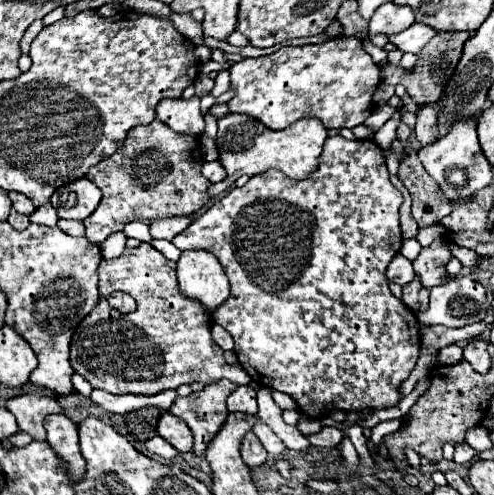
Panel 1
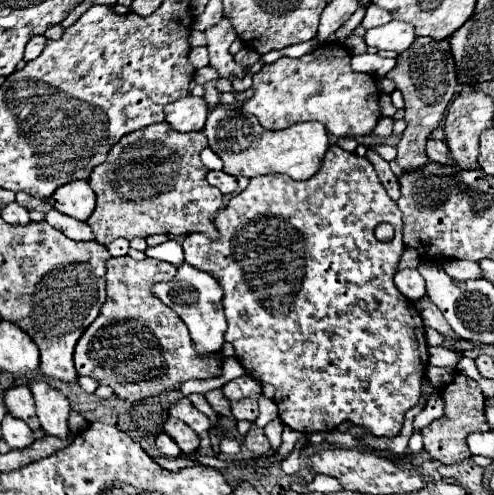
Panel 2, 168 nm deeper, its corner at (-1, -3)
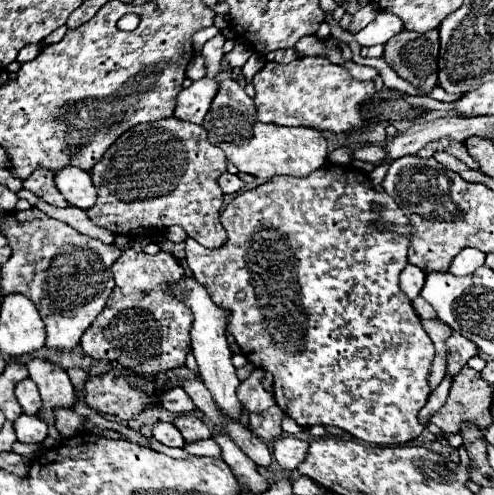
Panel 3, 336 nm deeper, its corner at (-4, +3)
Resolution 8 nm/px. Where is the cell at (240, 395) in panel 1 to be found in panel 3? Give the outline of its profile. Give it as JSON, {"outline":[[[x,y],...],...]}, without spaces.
{"outline":[[[257,368],[237,388],[237,396],[239,396],[239,400],[241,400],[241,404],[245,406],[247,412],[263,412],[263,410],[267,410],[269,406],[275,404],[273,394],[269,394],[269,392],[263,390],[261,378],[263,378],[263,370]]]}

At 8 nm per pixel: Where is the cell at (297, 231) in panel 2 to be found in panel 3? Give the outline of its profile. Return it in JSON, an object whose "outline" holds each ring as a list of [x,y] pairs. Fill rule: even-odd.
{"outline":[[[341,166],[319,168],[311,176],[303,176],[303,178],[275,176],[269,182],[265,182],[253,190],[237,194],[229,202],[225,212],[221,214],[221,224],[227,232],[227,242],[221,248],[209,250],[209,248],[199,246],[193,238],[187,238],[187,242],[185,242],[187,258],[185,260],[193,272],[193,278],[207,288],[211,300],[219,308],[229,312],[227,332],[241,346],[247,360],[251,364],[255,364],[257,368],[269,370],[275,376],[275,382],[273,382],[275,402],[287,416],[291,416],[295,422],[299,422],[299,426],[311,428],[315,424],[321,424],[321,426],[333,424],[369,444],[387,444],[387,446],[407,444],[409,440],[417,438],[425,430],[425,426],[419,424],[419,410],[427,404],[429,394],[431,394],[429,370],[431,370],[431,362],[435,358],[435,348],[433,348],[431,338],[423,330],[421,320],[413,312],[411,300],[399,288],[399,274],[407,266],[407,250],[409,250],[411,240],[407,236],[399,236],[395,232],[381,232],[373,226],[373,222],[383,220],[383,222],[405,226],[405,224],[409,224],[409,218],[403,214],[403,210],[399,210],[399,206],[393,202],[393,198],[389,194],[373,190],[371,182],[367,180],[365,174],[361,176],[361,178],[365,178],[365,182],[347,184],[341,180],[341,176],[337,176],[337,172],[349,172],[349,168],[341,168]],[[373,204],[379,204],[383,208],[373,210],[371,208]]]}

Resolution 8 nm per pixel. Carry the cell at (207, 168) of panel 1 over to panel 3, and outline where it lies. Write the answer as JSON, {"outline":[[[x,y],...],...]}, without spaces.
{"outline":[[[225,172],[225,174],[219,178],[219,186],[221,186],[221,190],[223,190],[225,194],[237,194],[237,192],[241,192],[241,190],[245,188],[245,182],[243,182],[239,176]]]}

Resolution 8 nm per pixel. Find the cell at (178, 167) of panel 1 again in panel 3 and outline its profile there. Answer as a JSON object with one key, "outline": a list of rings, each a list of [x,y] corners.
{"outline":[[[175,116],[139,124],[121,134],[93,166],[91,178],[97,188],[97,202],[87,210],[87,216],[111,234],[129,238],[163,232],[177,224],[201,246],[219,248],[227,238],[219,222],[223,190],[217,178],[223,172],[227,172],[227,158],[207,140],[203,126]]]}

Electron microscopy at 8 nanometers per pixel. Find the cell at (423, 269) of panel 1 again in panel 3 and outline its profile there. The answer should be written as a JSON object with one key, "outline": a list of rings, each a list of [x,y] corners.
{"outline":[[[455,332],[451,340],[447,340],[447,350],[449,350],[449,366],[447,366],[449,376],[455,376],[467,364],[467,360],[477,354],[477,346]]]}

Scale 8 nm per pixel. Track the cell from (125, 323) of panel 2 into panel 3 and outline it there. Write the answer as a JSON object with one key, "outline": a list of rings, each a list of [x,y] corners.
{"outline":[[[127,248],[113,264],[113,276],[117,282],[115,290],[111,292],[103,314],[99,314],[99,318],[87,328],[87,334],[83,334],[83,352],[95,360],[117,362],[147,378],[183,366],[185,354],[191,346],[189,328],[193,324],[193,314],[189,306],[169,290],[171,284],[185,276],[179,262],[167,252],[149,256]]]}

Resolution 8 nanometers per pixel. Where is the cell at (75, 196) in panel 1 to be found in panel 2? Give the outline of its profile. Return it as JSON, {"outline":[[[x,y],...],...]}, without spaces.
{"outline":[[[76,180],[76,182],[70,182],[66,186],[60,186],[52,194],[50,204],[58,212],[84,222],[90,218],[90,214],[96,208],[96,196],[86,180]]]}

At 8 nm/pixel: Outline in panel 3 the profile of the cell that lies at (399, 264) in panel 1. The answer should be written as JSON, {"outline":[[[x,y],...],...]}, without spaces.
{"outline":[[[409,264],[409,266],[401,272],[401,290],[403,290],[409,298],[419,296],[423,284],[425,284],[425,274],[423,274],[417,266]]]}

